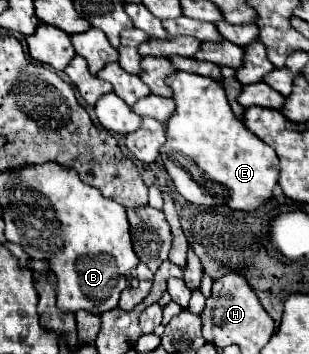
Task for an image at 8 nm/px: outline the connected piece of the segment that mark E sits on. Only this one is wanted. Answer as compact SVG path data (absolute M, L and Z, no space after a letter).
M177 71L167 77L165 81L173 91L175 101L175 113L165 123L165 135L167 141L161 145L159 161L173 179L175 189L195 205L227 205L231 209L241 211L255 211L259 205L263 205L269 197L273 187L277 185L277 171L279 171L279 159L273 153L273 149L267 143L261 143L243 123L237 119L227 103L225 91L219 81L205 79L201 75L189 75L183 71Z

